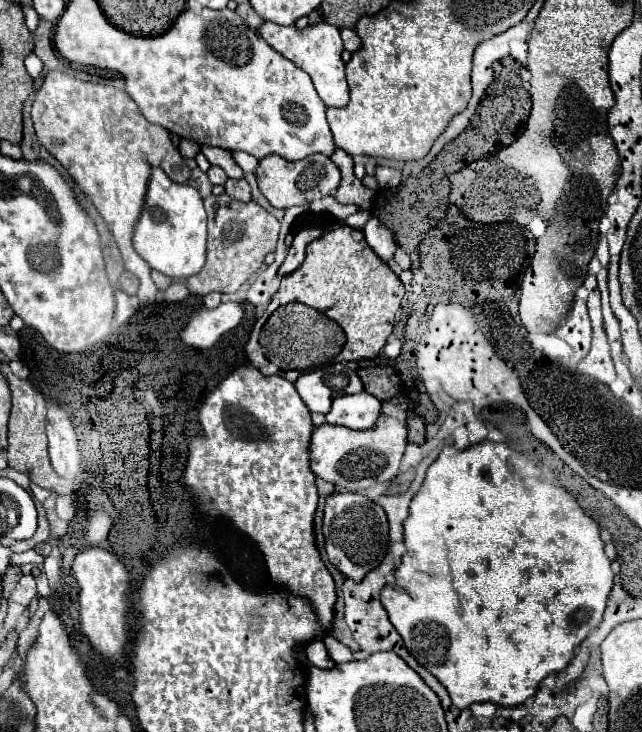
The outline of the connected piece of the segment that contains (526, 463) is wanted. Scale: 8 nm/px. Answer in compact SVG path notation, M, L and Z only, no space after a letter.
M484 440L476 446L468 446L466 450L458 450L454 444L446 444L440 456L426 470L422 488L412 498L410 514L404 520L404 544L406 554L402 556L402 564L394 570L394 584L384 586L380 592L380 602L388 612L392 626L402 636L406 650L416 658L416 662L420 662L432 676L440 680L456 708L468 708L474 702L520 706L532 698L540 682L548 674L562 672L572 660L576 646L588 636L592 628L600 624L606 608L606 598L612 590L614 572L610 568L610 558L604 552L598 524L586 516L586 512L566 488L548 480L534 460L526 458L522 452L512 450L506 442L496 444Z

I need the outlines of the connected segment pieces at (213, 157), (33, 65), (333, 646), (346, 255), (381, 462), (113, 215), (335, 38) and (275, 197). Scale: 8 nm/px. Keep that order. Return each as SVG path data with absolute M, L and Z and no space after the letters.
M202 146L202 154L208 158L208 162L212 166L220 166L224 168L224 172L228 174L228 178L242 178L242 168L236 164L232 152L224 150L224 148L212 148L212 146Z
M28 54L24 62L26 62L26 70L28 70L28 74L30 74L32 78L38 78L40 72L42 72L42 62L40 62L34 54Z
M328 636L328 638L326 638L326 648L328 648L330 658L332 658L336 664L342 664L342 662L352 660L352 652L350 652L350 648L344 646L342 642L338 642L334 636Z
M342 226L326 232L306 248L304 262L282 278L280 290L274 294L268 312L290 302L302 302L332 318L346 334L346 344L336 362L373 359L378 356L394 326L394 314L400 308L404 286L400 278L384 264L366 244L360 230Z
M380 414L374 428L352 430L346 426L316 426L310 438L310 468L318 478L342 486L350 492L368 490L380 482L388 482L398 474L400 458L406 448L406 426L396 418Z
M60 70L44 76L42 88L32 104L32 122L40 144L68 170L78 188L90 196L100 216L108 222L126 270L140 278L138 298L142 304L154 302L156 284L150 278L150 266L132 248L132 230L144 204L150 166L160 166L174 182L186 182L190 168L184 164L172 136L166 128L148 122L124 90L106 84L82 82Z
M264 22L260 28L260 36L276 52L280 52L288 60L292 60L306 74L310 74L310 78L326 106L344 106L348 102L348 84L344 78L344 62L340 58L344 46L342 46L340 30L336 26L330 26L328 22L320 22L316 26L308 26L308 28L300 30L296 26L278 26L272 22Z
M314 154L298 162L288 162L280 156L266 156L264 160L258 162L256 178L260 192L274 208L290 208L290 206L310 204L314 200L320 200L336 192L340 184L340 170L336 170L336 164L330 160L330 156L322 154Z

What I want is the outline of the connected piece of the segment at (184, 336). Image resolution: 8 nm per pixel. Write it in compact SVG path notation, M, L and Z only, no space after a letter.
M236 302L220 304L212 310L200 306L196 312L192 312L186 328L180 334L180 340L190 348L208 350L222 338L222 334L236 328L242 316L242 306Z

